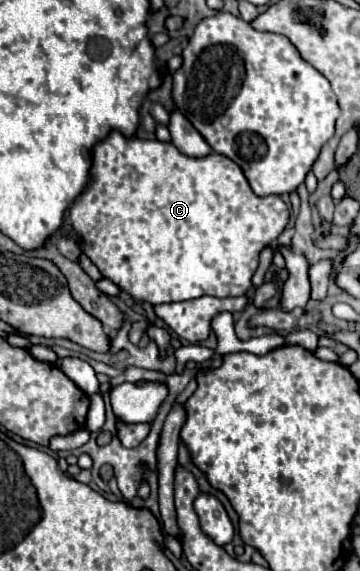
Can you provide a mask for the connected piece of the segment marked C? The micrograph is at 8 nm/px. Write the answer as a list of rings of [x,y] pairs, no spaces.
[[[110,130],[110,134],[94,144],[94,156],[92,156],[92,168],[90,168],[90,180],[84,188],[84,192],[70,204],[70,222],[72,230],[80,238],[80,248],[82,252],[92,260],[92,264],[98,266],[104,278],[114,282],[122,292],[132,296],[134,300],[144,300],[150,304],[164,304],[164,302],[184,302],[184,300],[194,300],[204,294],[208,296],[242,296],[252,284],[250,278],[254,270],[258,268],[258,254],[264,246],[270,246],[280,232],[288,224],[288,206],[278,198],[278,196],[256,196],[244,180],[244,174],[240,172],[238,164],[232,164],[226,156],[220,156],[216,152],[202,156],[202,158],[192,158],[182,154],[172,142],[160,142],[160,140],[140,140],[140,138],[126,138],[118,130]]]

